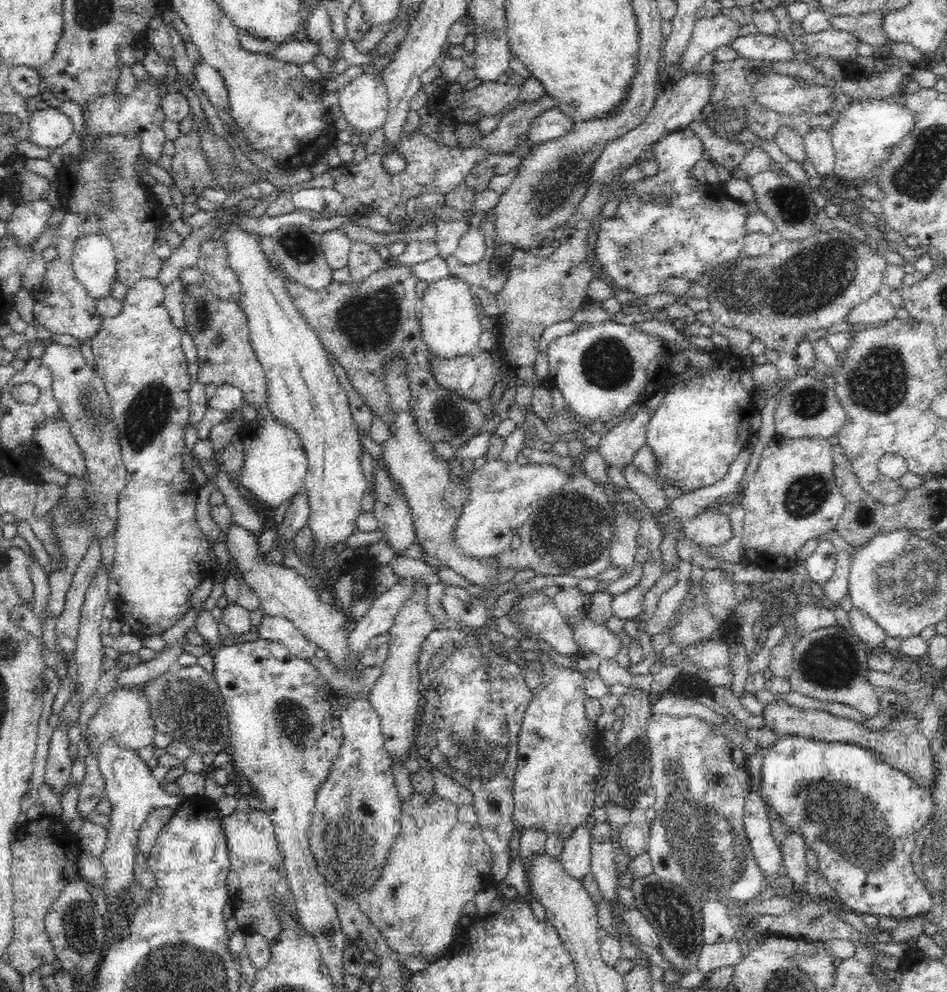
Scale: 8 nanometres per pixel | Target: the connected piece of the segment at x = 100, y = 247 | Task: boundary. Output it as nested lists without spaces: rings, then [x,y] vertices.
[[[88,234],[78,239],[71,260],[76,279],[80,285],[84,286],[85,292],[88,293],[89,299],[92,299],[94,304],[96,301],[111,296],[112,285],[117,280],[117,261],[113,245],[106,236]]]

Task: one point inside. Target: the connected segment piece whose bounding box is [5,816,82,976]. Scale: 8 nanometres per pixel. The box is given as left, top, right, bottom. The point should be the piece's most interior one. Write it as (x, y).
(45, 854)

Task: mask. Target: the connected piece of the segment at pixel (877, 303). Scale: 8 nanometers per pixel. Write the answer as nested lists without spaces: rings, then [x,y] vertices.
[[[884,291],[874,294],[868,300],[854,308],[846,322],[854,329],[862,328],[864,324],[888,322],[896,316],[897,309],[884,296]]]

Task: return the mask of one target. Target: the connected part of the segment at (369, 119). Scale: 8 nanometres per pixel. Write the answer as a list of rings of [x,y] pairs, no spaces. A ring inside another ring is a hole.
[[[362,72],[339,92],[343,117],[361,132],[373,133],[385,123],[389,96],[381,73],[370,76]]]

